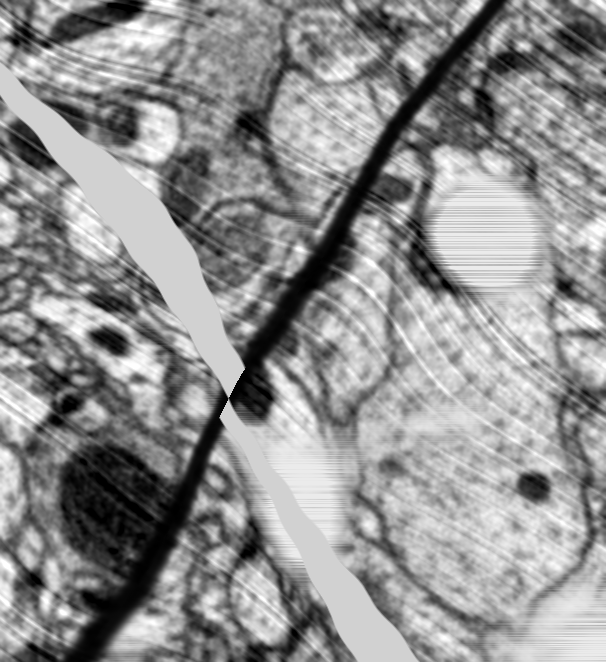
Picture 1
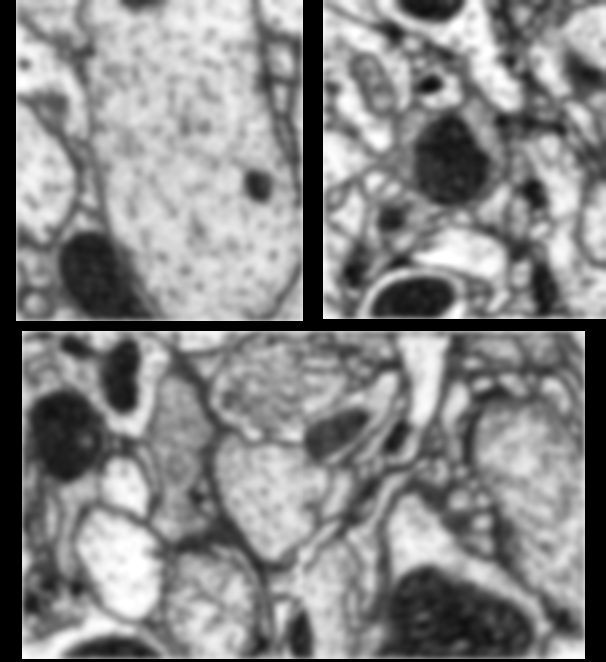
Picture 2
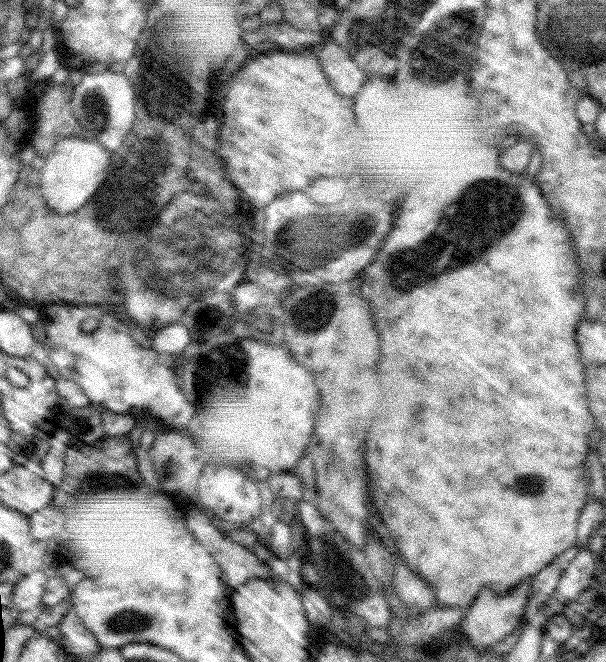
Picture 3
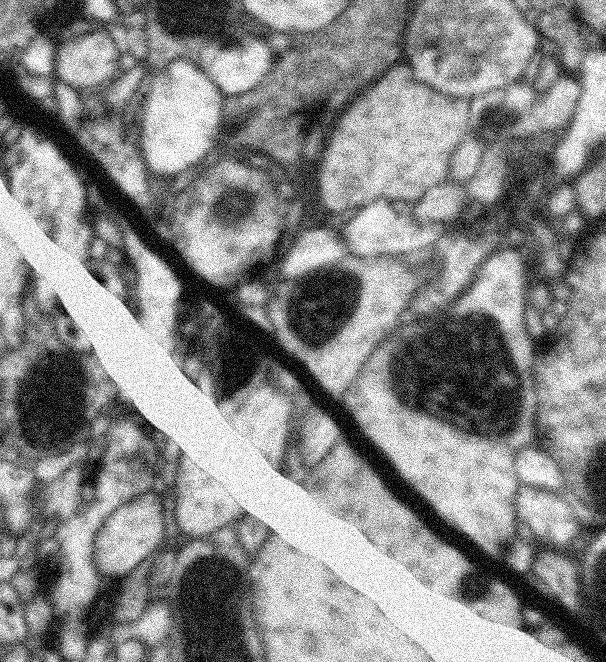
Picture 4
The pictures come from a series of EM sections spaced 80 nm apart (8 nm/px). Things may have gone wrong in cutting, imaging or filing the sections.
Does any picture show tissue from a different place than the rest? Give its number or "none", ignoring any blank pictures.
none

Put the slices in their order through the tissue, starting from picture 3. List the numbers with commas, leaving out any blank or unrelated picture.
3, 1, 4, 2

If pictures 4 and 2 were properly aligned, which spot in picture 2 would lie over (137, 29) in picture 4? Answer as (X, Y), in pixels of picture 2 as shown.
(32, 487)

